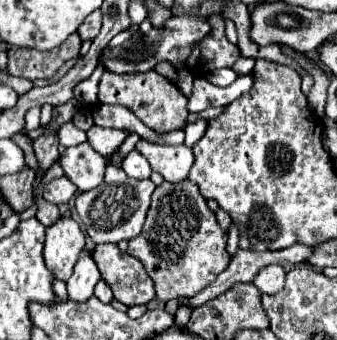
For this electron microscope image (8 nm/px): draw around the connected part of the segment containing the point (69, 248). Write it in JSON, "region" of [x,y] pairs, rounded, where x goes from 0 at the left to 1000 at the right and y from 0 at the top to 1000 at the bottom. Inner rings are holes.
{"region":[[[181,638],[169,656],[139,668],[134,697],[134,779],[181,826],[199,826],[217,803],[217,785],[234,762],[234,744],[252,726],[252,691],[234,674],[234,656],[211,638]]]}

